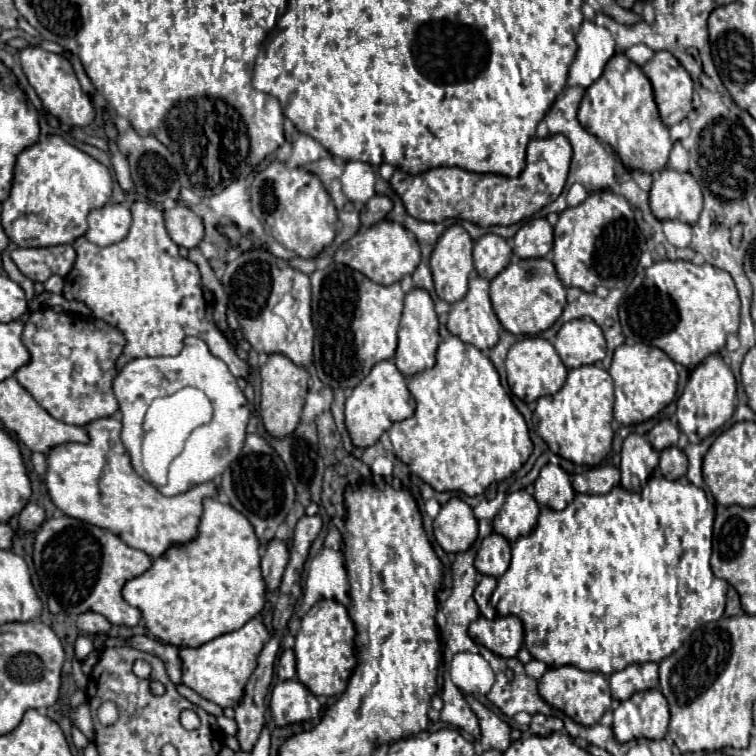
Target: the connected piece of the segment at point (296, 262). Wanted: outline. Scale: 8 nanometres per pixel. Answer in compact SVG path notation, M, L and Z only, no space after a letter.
M291 257L291 259L289 259L289 263L291 263L291 267L299 269L299 271L303 271L303 273L313 273L313 271L315 271L315 263L313 263L311 259L301 259L301 257Z

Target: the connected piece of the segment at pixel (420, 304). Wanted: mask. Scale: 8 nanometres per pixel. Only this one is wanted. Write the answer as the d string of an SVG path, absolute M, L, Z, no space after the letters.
M413 289L411 293L405 295L405 309L401 315L397 335L399 335L399 345L395 353L395 365L407 379L435 365L435 351L439 345L439 321L433 301L425 289Z

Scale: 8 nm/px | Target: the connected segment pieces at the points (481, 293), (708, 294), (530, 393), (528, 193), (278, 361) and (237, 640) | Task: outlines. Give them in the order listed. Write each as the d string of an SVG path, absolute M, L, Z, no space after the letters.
M479 275L469 279L467 295L451 307L447 329L451 335L463 339L463 343L469 343L481 351L489 351L497 345L503 329L489 301L487 279Z
M657 261L643 269L623 297L627 313L625 333L631 343L659 347L671 361L689 369L697 367L707 355L719 353L727 337L739 329L739 295L733 277L709 263L693 265L691 261Z
M525 337L517 341L507 353L505 367L507 367L507 383L511 391L525 403L533 403L543 395L553 395L563 387L567 377L567 367L559 359L555 347L541 337Z
M549 135L545 139L535 137L527 145L527 165L517 179L491 173L471 173L459 167L437 167L419 175L409 175L395 169L389 185L403 199L407 215L419 221L441 223L445 219L465 219L479 227L513 225L535 215L561 195L567 181L571 155L571 145L563 135Z
M269 355L267 363L261 367L261 403L259 417L269 435L281 439L295 431L301 419L301 409L307 397L307 371L297 367L291 359L283 355Z
M259 617L249 619L241 629L225 633L209 643L199 647L179 647L181 667L183 667L183 683L197 691L201 697L217 703L219 707L237 707L237 701L243 697L245 683L255 669L257 655L269 639L269 631L265 629Z

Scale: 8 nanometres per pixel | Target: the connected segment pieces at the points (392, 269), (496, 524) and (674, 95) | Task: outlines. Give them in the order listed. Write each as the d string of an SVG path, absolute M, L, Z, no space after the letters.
M379 221L369 229L359 231L353 239L343 243L335 253L335 261L349 265L379 285L391 285L411 275L421 263L421 251L417 239L395 221Z
M515 491L505 499L501 515L493 521L493 529L509 543L513 543L521 535L529 535L535 529L537 517L539 505L535 497L527 491Z
M657 51L641 69L653 85L653 97L661 121L667 127L683 121L693 109L693 81L683 65L669 51Z

